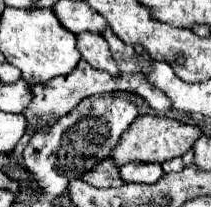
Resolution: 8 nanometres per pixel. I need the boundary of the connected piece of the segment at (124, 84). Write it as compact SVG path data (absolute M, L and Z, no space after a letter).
M81 61L77 65L77 71L61 77L61 79L51 79L49 83L41 83L37 87L31 87L33 89L33 103L31 107L27 107L25 117L29 119L29 125L31 127L41 127L41 125L51 125L55 119L59 119L61 115L69 113L81 99L85 97L91 97L91 95L101 95L101 93L111 93L111 91L131 91L131 93L137 93L141 95L153 109L157 111L167 111L171 107L167 95L163 95L161 91L157 91L141 73L127 73L127 75L109 75L107 71L99 71L99 69L93 69L89 67L89 63Z

